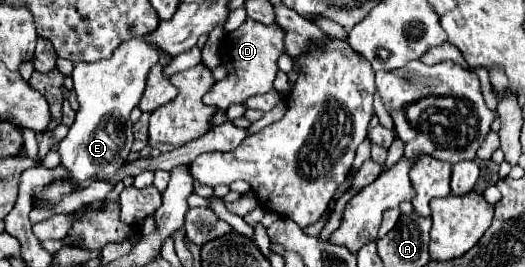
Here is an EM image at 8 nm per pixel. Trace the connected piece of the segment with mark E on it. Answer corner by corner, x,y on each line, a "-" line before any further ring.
132,39
128,43
122,43
108,59
100,59
96,63
74,63
72,81
80,109
68,135
58,145
62,165
70,169
70,177
46,185
46,189
42,191
44,203
40,207
54,207
62,201
64,195
70,195
74,191
70,179
86,181
94,175
106,179
126,163
130,145
134,141
130,111
140,103
146,87
146,77
158,63
160,53
162,51
154,49
154,45
142,39

